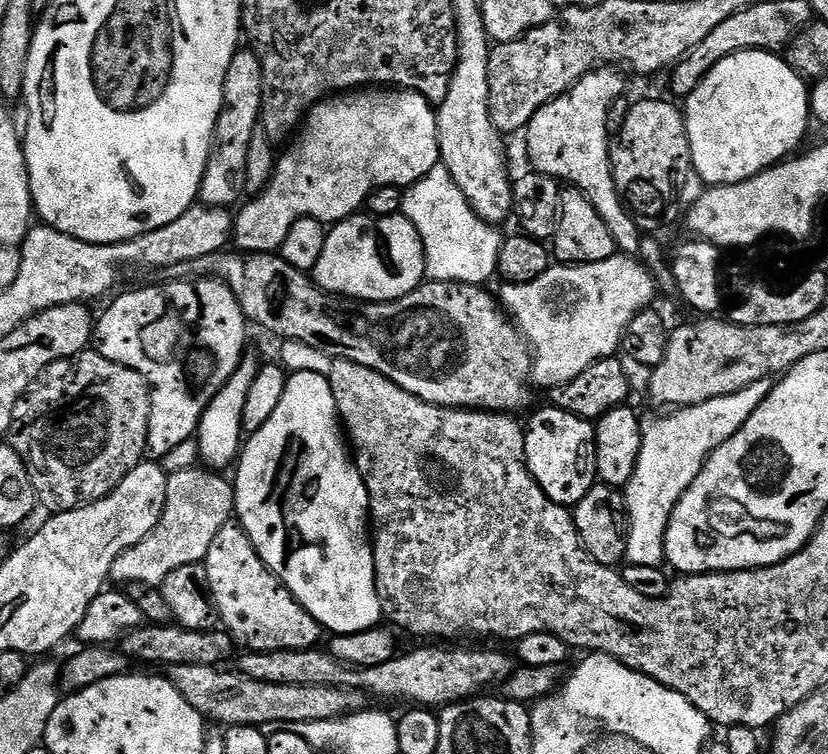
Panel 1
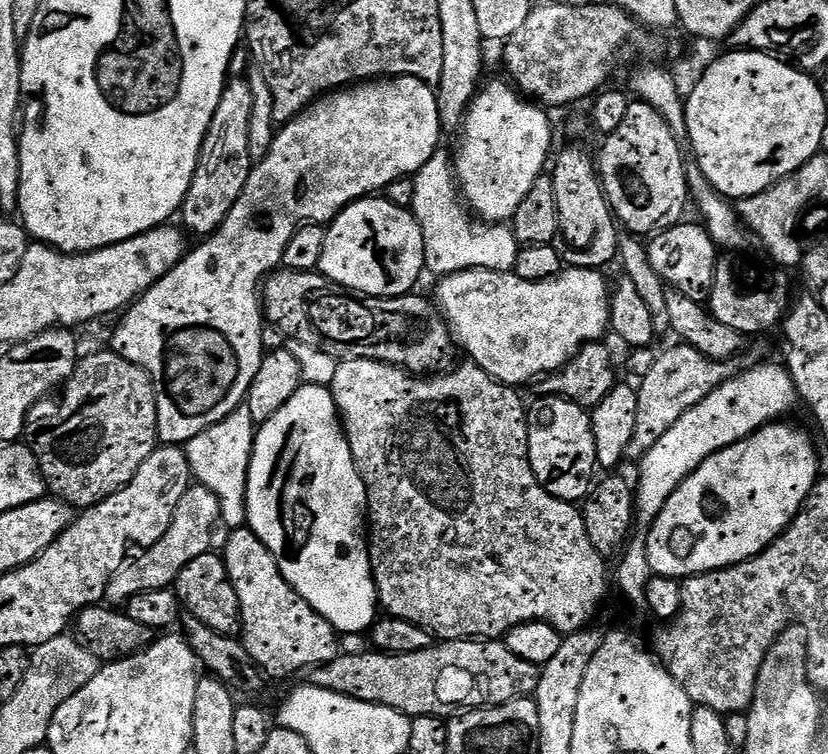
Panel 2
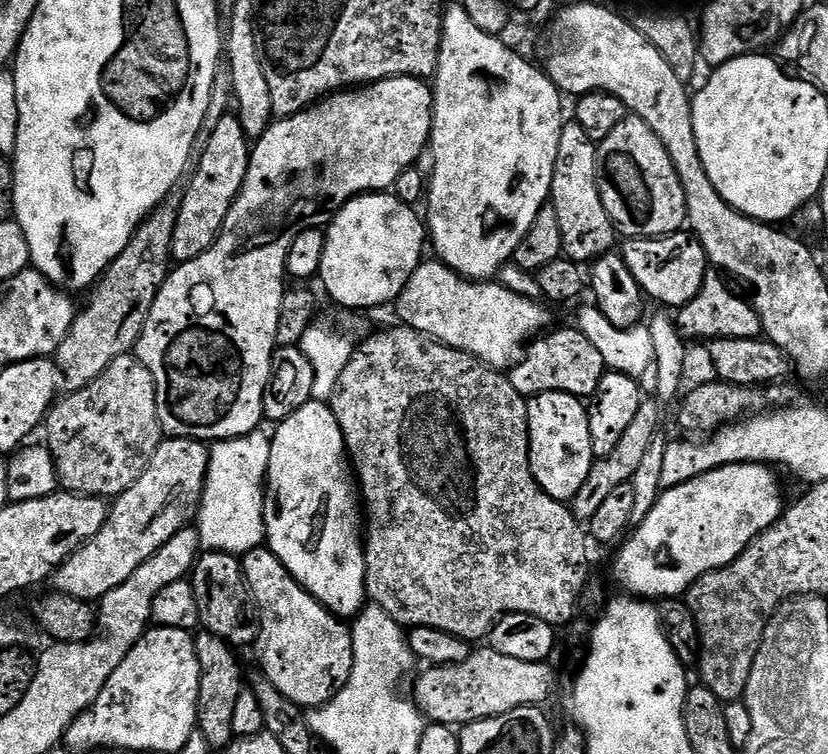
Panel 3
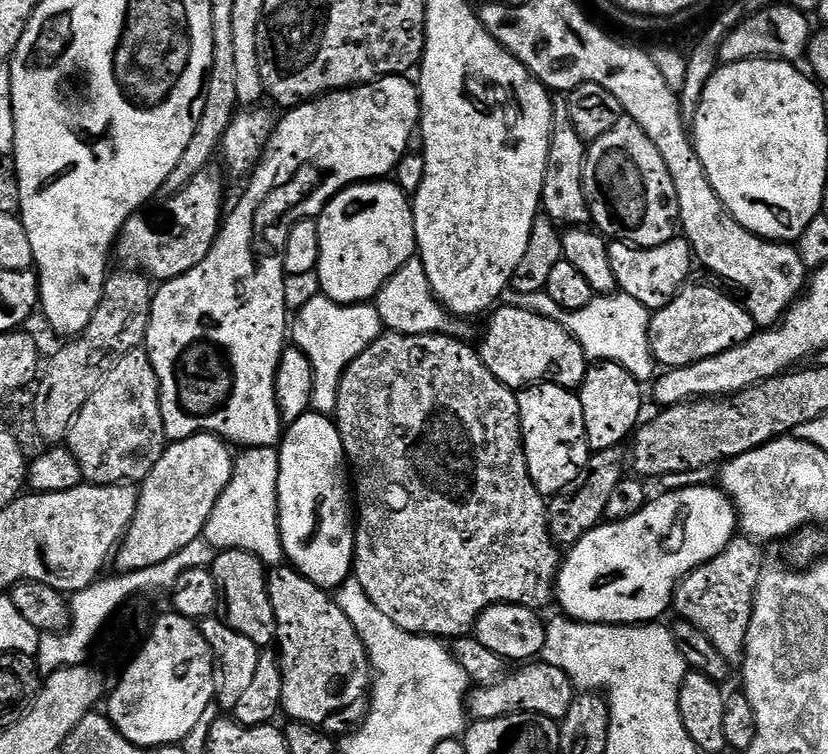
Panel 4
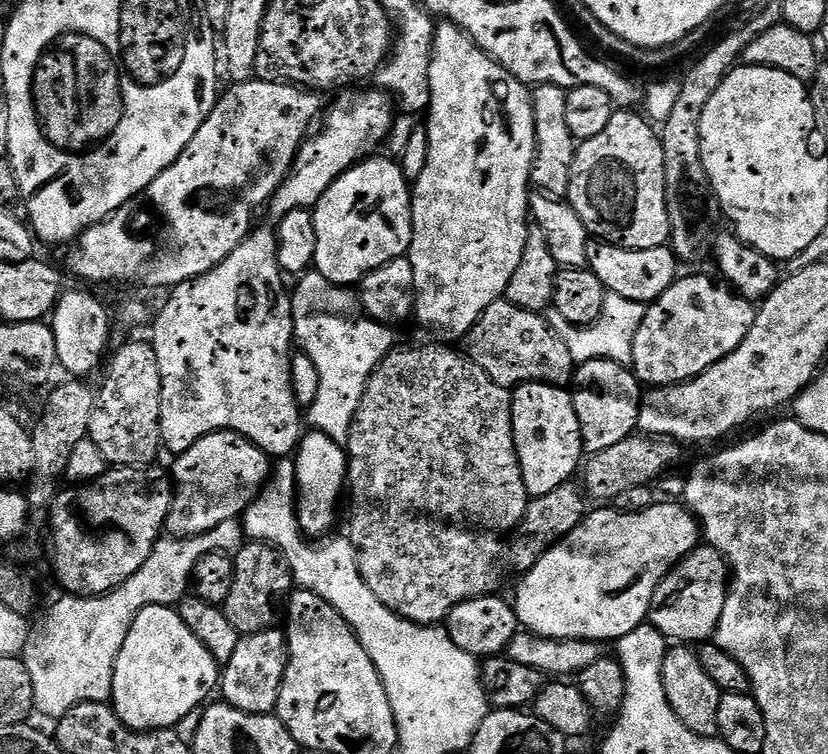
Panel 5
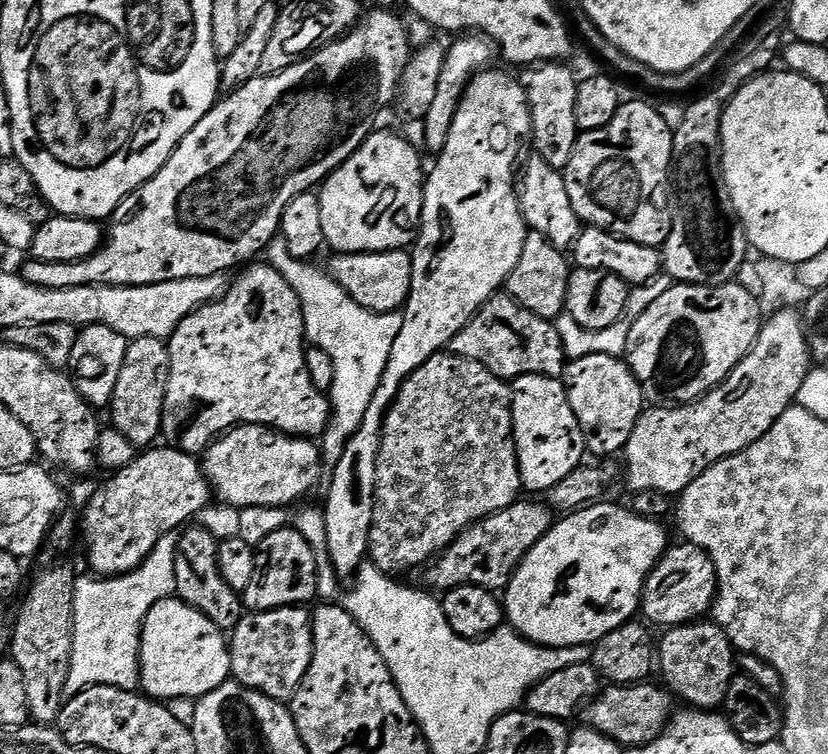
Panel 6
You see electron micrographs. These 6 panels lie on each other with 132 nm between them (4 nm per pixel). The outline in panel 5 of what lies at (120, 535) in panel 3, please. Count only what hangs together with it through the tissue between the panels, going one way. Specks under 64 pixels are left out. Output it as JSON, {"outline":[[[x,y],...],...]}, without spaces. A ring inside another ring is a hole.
{"outline":[[[211,432],[175,460],[176,465],[170,468],[174,495],[166,525],[169,537],[202,535],[227,519],[243,517],[270,477],[268,453],[237,432]]]}

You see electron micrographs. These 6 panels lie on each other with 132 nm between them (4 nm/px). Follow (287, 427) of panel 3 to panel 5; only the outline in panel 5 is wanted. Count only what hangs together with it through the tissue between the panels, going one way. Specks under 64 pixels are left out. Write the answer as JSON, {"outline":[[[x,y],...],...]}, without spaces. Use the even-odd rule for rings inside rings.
{"outline":[[[312,430],[301,439],[295,453],[295,484],[298,499],[295,501],[296,516],[305,537],[327,537],[332,523],[336,520],[336,507],[340,504],[340,491],[345,491],[348,474],[348,458],[345,449],[332,441],[329,436]]]}

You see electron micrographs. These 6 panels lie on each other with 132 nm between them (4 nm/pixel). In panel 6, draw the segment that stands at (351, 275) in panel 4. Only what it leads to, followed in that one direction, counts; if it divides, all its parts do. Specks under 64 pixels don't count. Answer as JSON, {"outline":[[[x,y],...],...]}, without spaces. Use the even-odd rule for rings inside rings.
{"outline":[[[373,131],[367,136],[362,147],[341,168],[337,168],[319,189],[324,244],[340,252],[336,254],[383,254],[407,249],[413,243],[424,201],[426,172],[420,169],[420,156],[421,153],[403,135]]]}

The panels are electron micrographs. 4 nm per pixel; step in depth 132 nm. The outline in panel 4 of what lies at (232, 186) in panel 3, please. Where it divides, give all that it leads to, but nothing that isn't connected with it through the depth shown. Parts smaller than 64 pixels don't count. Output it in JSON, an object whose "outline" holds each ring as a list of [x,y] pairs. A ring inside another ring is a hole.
{"outline":[[[209,166],[203,168],[199,174],[197,174],[191,182],[189,182],[186,187],[183,188],[182,191],[177,196],[171,197],[170,204],[172,204],[172,221],[169,222],[168,225],[165,226],[164,232],[159,232],[156,228],[151,228],[150,225],[147,224],[146,221],[143,220],[143,215],[137,214],[135,216],[130,217],[127,222],[124,224],[124,229],[120,232],[120,235],[114,245],[114,256],[121,260],[123,267],[125,269],[135,269],[137,272],[144,273],[147,277],[151,278],[156,282],[163,282],[166,280],[173,280],[174,278],[178,278],[182,274],[186,274],[186,270],[194,270],[194,266],[198,266],[198,262],[202,262],[202,258],[206,258],[206,254],[210,254],[210,250],[214,246],[214,242],[218,238],[218,234],[220,233],[222,227],[222,221],[226,215],[226,204],[224,208],[224,176],[225,173],[221,171],[219,172],[216,169],[216,166]]]}

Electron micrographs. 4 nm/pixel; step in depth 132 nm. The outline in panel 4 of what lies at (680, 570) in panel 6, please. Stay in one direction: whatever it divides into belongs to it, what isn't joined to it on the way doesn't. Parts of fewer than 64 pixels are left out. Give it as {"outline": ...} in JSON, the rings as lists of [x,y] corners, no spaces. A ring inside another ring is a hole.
{"outline":[[[733,538],[710,562],[698,566],[680,582],[674,597],[674,608],[679,619],[689,620],[718,650],[722,659],[740,662],[744,659],[744,643],[752,617],[752,604],[756,599],[756,587],[765,571],[764,552],[751,538]]]}

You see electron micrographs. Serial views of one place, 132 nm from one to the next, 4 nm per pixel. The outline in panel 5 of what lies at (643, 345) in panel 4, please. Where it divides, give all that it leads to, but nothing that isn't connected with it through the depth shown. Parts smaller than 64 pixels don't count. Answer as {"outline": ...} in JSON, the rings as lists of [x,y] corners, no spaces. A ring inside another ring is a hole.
{"outline":[[[607,293],[604,297],[602,314],[589,325],[589,328],[577,326],[566,321],[555,306],[549,307],[544,314],[552,331],[563,341],[570,350],[575,363],[581,364],[586,361],[608,359],[619,362],[625,366],[631,365],[633,358],[633,342],[636,337],[638,326],[645,317],[647,307],[633,300],[622,298],[621,295]]]}

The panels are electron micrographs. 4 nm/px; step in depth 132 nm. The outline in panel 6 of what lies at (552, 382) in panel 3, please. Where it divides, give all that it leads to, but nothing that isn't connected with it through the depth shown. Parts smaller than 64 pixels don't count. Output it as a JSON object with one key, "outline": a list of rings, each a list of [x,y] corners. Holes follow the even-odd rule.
{"outline":[[[515,303],[500,304],[497,308],[485,306],[464,329],[461,330],[450,345],[451,355],[461,356],[464,360],[473,360],[487,368],[494,376],[505,382],[511,382],[520,376],[539,370],[544,374],[552,374],[562,359],[561,345],[557,333],[544,328],[532,328],[528,336],[524,336],[524,320],[521,309]]]}

